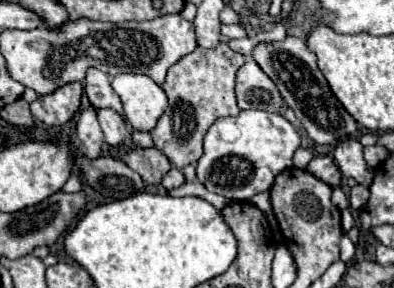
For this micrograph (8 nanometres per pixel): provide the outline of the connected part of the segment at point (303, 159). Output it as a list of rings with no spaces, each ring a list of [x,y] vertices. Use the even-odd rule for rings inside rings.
[[[299,148],[299,150],[295,152],[295,156],[293,156],[293,166],[305,170],[311,160],[313,160],[313,154],[311,154],[309,150],[305,150],[305,148]]]

